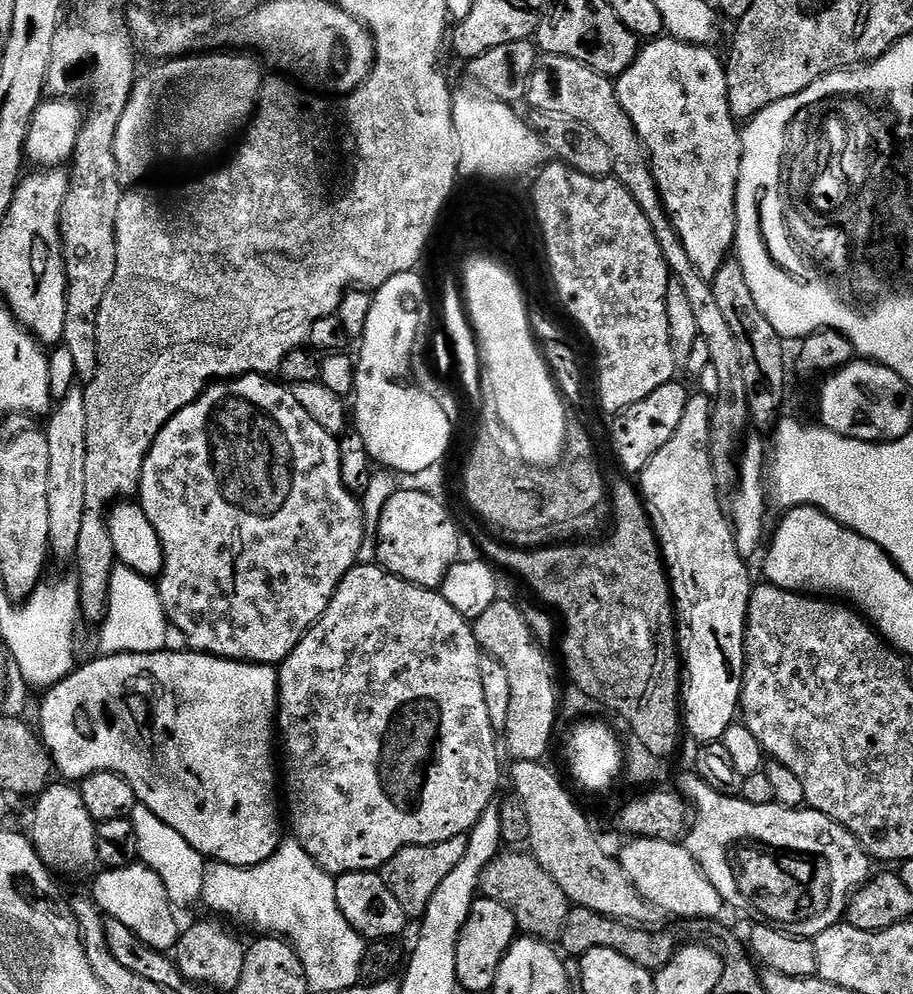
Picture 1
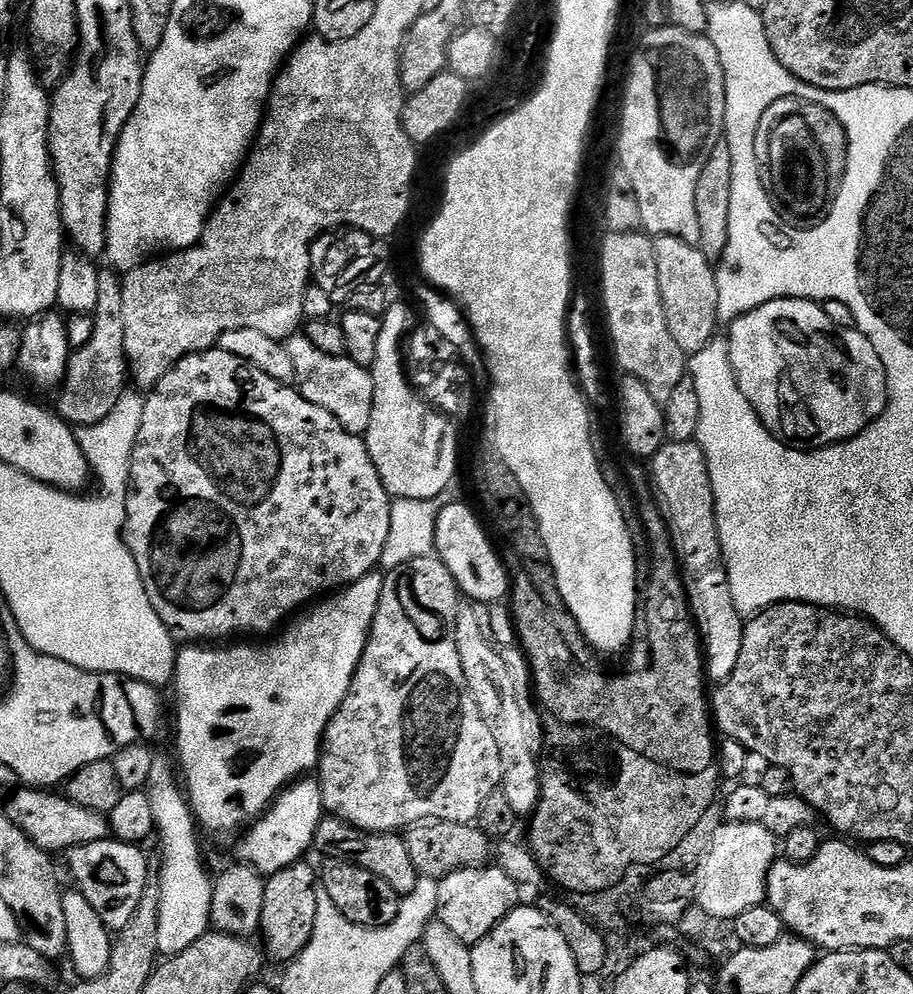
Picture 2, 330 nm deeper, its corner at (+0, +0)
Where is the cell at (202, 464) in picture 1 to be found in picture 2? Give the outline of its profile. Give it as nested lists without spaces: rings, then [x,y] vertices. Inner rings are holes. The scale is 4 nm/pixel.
[[[217,346],[206,352],[195,352],[192,356],[179,360],[157,382],[156,387],[147,393],[144,409],[142,410],[142,426],[138,426],[138,438],[136,439],[136,445],[132,448],[132,479],[128,489],[128,505],[126,506],[126,514],[128,516],[124,520],[124,541],[138,566],[138,574],[142,574],[142,582],[146,586],[146,594],[150,598],[158,618],[162,618],[162,622],[168,627],[168,632],[172,635],[173,640],[177,642],[220,642],[223,641],[220,640],[223,636],[232,636],[228,638],[260,638],[263,637],[260,636],[263,632],[273,631],[272,633],[275,633],[297,610],[311,605],[313,601],[323,597],[325,594],[332,594],[341,588],[347,588],[348,585],[362,579],[366,573],[373,571],[379,565],[382,558],[382,546],[386,546],[386,538],[390,534],[392,501],[393,497],[388,489],[385,488],[382,478],[370,458],[364,436],[350,434],[341,426],[338,418],[334,418],[334,414],[330,414],[330,410],[322,410],[322,406],[314,406],[314,402],[306,402],[306,398],[302,398],[302,394],[295,387],[279,384],[277,380],[270,378],[270,374],[262,374],[262,370],[250,366],[242,358],[238,358],[234,354],[226,354]]]

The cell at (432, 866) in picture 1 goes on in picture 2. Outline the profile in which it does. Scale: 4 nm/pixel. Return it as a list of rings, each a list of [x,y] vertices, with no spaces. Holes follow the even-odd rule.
[[[325,815],[324,819],[318,822],[318,830],[314,834],[314,848],[315,851],[321,852],[321,857],[348,860],[351,864],[370,870],[370,874],[382,878],[382,882],[386,882],[390,890],[394,890],[401,898],[409,896],[421,878],[414,861],[410,859],[410,850],[406,850],[404,837],[400,834],[363,832],[361,828],[350,826],[344,820]]]

